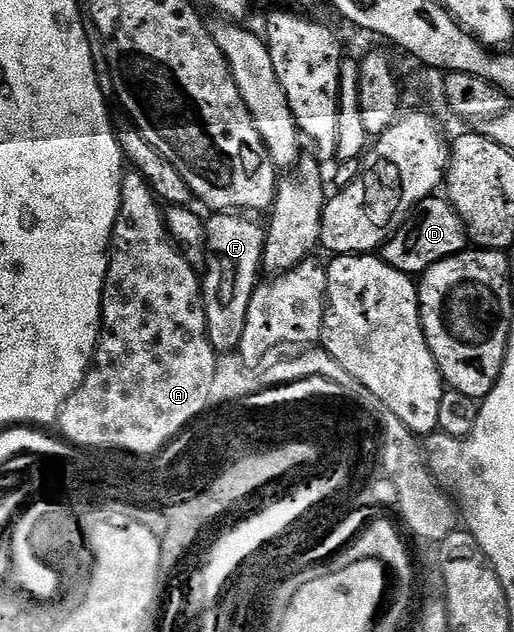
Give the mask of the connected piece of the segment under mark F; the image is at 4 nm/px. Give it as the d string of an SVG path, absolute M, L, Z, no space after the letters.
M214 211L209 216L205 218L206 254L204 262L206 261L206 273L204 269L200 277L202 306L206 312L206 330L215 353L237 353L240 347L240 339L244 339L244 323L248 319L248 303L260 281L258 273L260 274L262 269L262 252L266 242L266 229L263 226L258 226L250 218L253 216L243 215L238 211Z

